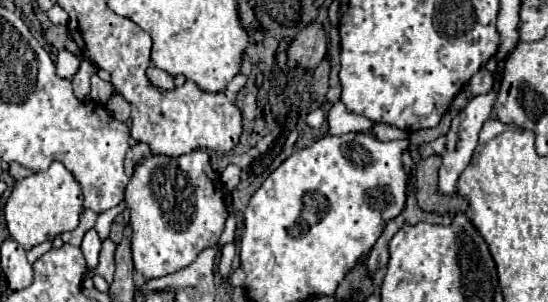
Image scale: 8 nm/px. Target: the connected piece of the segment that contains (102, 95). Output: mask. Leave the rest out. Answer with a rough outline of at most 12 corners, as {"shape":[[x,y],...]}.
{"shape":[[92,75],[90,99],[108,103],[114,85]]}

